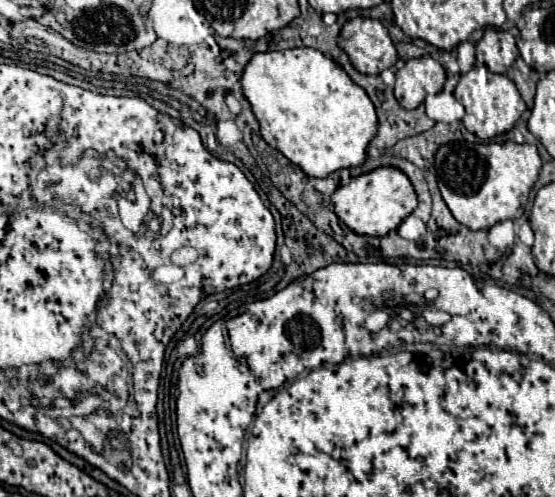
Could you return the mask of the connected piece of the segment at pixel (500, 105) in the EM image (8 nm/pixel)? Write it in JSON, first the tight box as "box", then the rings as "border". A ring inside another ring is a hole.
{"box":[455,63,527,139],"border":[[[477,63],[469,73],[461,75],[459,85],[455,87],[455,97],[465,107],[463,125],[467,127],[467,131],[475,133],[479,139],[493,139],[501,133],[511,131],[511,127],[519,121],[519,117],[527,109],[515,83],[507,75],[491,73],[483,63]]]}

